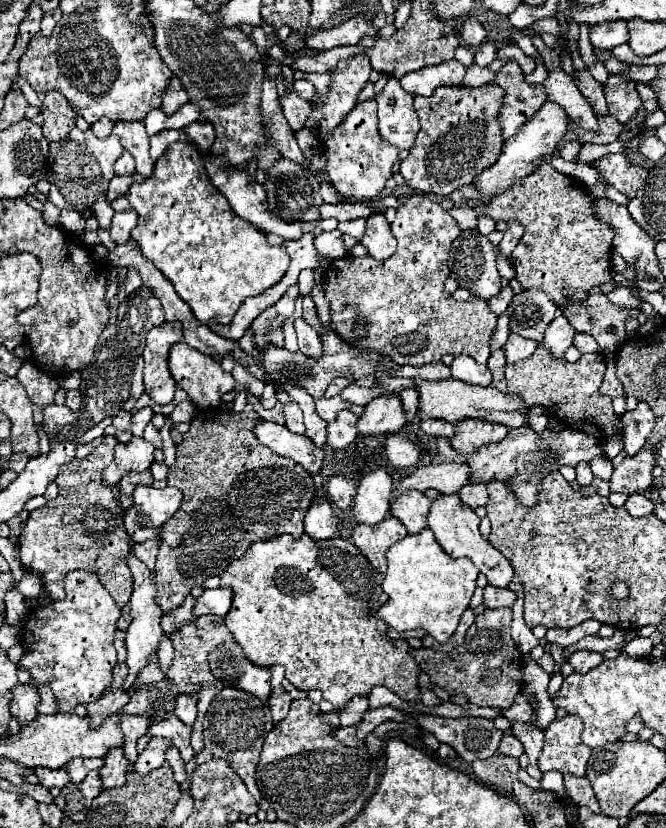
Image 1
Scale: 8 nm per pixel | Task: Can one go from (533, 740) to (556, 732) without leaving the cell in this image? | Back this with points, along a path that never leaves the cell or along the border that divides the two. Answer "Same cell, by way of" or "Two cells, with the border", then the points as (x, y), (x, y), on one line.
Two cells, with the border (543, 772), (539, 769), (538, 760), (539, 755), (543, 750), (544, 730)

